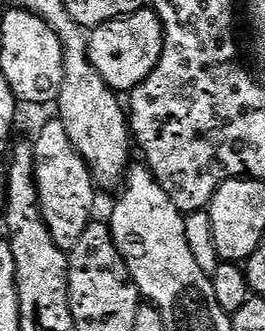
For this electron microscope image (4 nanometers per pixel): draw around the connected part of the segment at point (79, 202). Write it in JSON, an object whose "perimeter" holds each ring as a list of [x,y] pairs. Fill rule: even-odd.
{"perimeter":[[[60,120],[49,122],[33,142],[35,156],[35,180],[41,201],[41,215],[53,233],[55,244],[66,252],[79,244],[79,236],[94,221],[93,205],[97,202],[99,191],[93,181],[93,174],[83,156],[71,144],[71,136],[67,136],[67,128],[63,128]]]}

